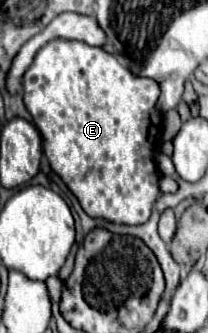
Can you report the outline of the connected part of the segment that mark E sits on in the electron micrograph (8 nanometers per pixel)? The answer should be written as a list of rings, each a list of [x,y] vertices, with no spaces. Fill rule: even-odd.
[[[49,41],[37,51],[23,75],[23,101],[43,135],[43,155],[89,217],[103,217],[121,225],[145,223],[161,193],[161,173],[155,161],[161,141],[161,113],[157,111],[161,89],[157,81],[133,75],[113,55],[103,51],[103,47],[83,45],[83,51],[79,51],[73,43],[77,41]]]

